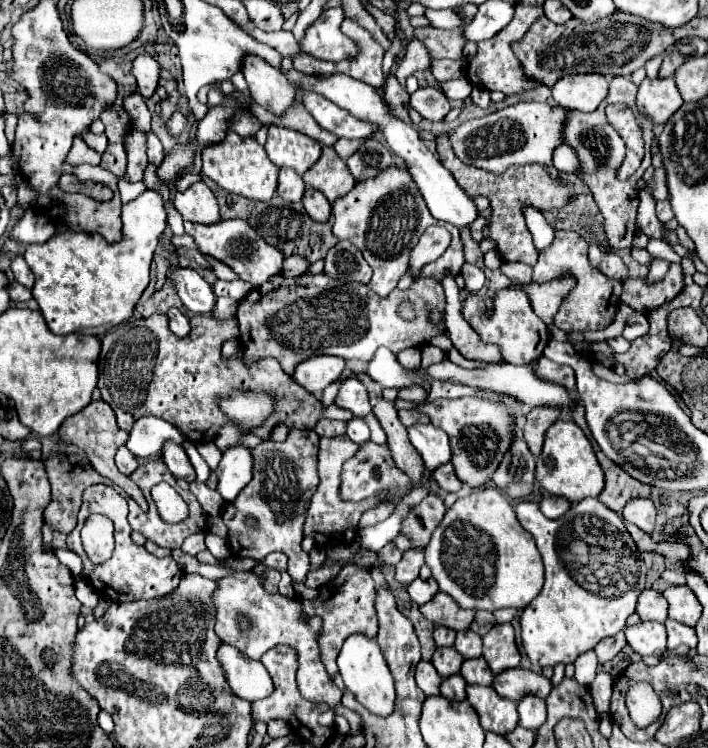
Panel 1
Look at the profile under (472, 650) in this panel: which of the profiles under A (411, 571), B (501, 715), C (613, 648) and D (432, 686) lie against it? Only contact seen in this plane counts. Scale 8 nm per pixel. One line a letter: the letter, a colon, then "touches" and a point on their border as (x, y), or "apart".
A: apart
B: apart
C: apart
D: apart

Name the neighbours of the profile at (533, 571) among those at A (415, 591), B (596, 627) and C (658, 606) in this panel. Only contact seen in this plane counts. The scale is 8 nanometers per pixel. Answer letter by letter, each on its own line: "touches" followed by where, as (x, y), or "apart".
A: touches (436, 582)
B: touches (537, 551)
C: apart

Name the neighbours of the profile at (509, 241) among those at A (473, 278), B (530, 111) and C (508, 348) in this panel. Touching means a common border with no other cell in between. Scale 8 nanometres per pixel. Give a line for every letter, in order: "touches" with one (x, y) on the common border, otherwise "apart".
A: apart
B: touches (504, 169)
C: touches (517, 262)

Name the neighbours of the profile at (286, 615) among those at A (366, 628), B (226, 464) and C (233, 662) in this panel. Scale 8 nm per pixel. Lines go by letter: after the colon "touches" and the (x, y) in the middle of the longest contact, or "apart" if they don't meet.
A: touches (320, 650)
B: apart
C: touches (239, 650)

